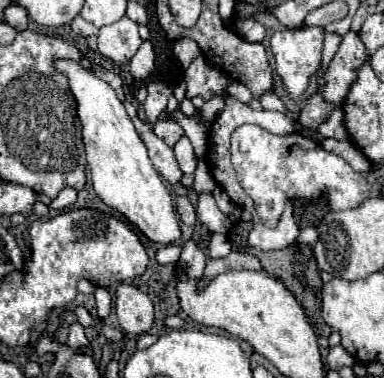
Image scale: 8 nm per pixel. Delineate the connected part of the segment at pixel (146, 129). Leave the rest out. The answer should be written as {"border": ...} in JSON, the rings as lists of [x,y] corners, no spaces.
{"border":[[[125,101],[125,109],[127,109],[129,117],[133,119],[133,125],[135,125],[135,129],[137,129],[137,133],[139,133],[141,141],[145,143],[145,147],[147,147],[147,151],[149,151],[149,157],[151,157],[151,161],[153,161],[153,165],[155,165],[155,169],[157,169],[171,185],[179,185],[181,171],[179,171],[177,159],[175,159],[175,155],[173,155],[173,149],[153,133],[151,125],[149,125],[145,119],[139,117],[139,111],[137,111],[135,105],[131,105],[131,103]]]}

